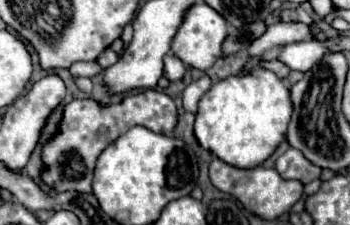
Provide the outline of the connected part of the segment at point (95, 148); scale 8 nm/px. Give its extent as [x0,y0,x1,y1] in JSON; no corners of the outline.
[41,90,179,192]

